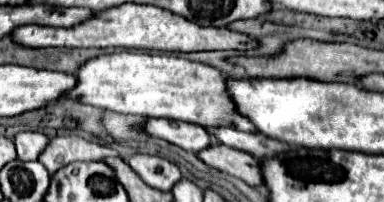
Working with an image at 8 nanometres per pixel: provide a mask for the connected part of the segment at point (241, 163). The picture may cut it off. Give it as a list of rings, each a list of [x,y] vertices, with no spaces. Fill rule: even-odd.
[[[212,144],[210,148],[204,148],[202,152],[198,152],[196,156],[204,164],[208,164],[208,166],[220,170],[220,172],[226,172],[230,176],[236,176],[250,186],[262,184],[258,160],[254,156],[250,156],[248,152],[234,150],[234,148],[222,146],[222,144]]]

